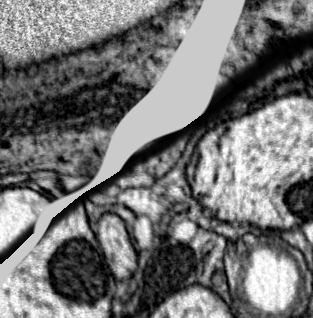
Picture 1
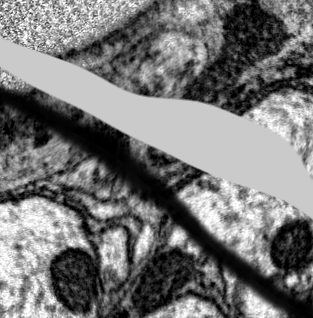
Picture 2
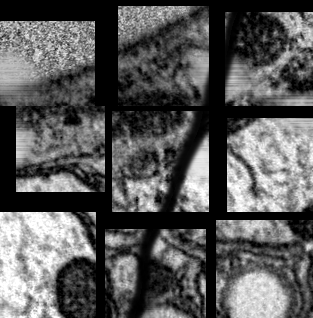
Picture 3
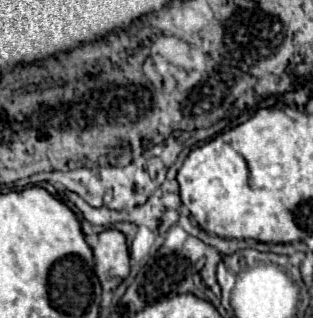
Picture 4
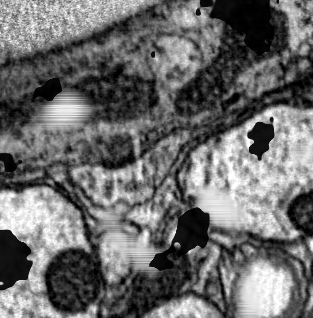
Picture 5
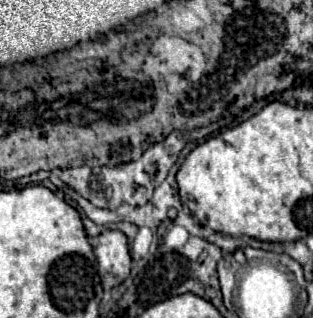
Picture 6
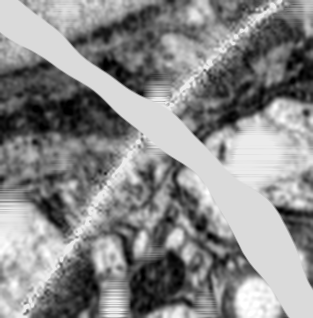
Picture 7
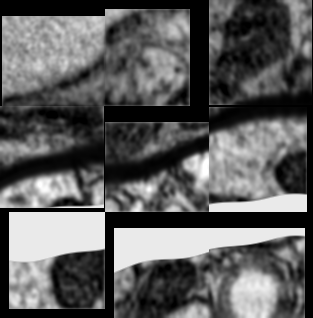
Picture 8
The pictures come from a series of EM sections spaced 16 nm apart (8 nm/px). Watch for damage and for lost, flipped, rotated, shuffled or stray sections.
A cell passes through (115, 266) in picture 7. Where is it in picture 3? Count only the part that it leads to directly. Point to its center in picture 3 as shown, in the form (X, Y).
(127, 281)

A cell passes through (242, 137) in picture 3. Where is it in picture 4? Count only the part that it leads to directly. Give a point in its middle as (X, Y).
(269, 181)

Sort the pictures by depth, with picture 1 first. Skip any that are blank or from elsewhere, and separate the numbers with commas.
1, 5, 8, 7, 6, 2, 3, 4

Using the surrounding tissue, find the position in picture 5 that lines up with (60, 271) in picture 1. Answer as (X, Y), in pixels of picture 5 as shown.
(57, 283)

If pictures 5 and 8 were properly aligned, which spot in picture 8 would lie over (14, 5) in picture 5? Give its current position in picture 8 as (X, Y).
(21, 44)

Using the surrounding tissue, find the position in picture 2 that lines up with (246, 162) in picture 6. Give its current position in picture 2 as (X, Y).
(225, 198)

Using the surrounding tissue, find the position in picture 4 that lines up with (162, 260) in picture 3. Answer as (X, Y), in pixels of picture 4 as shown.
(182, 249)

